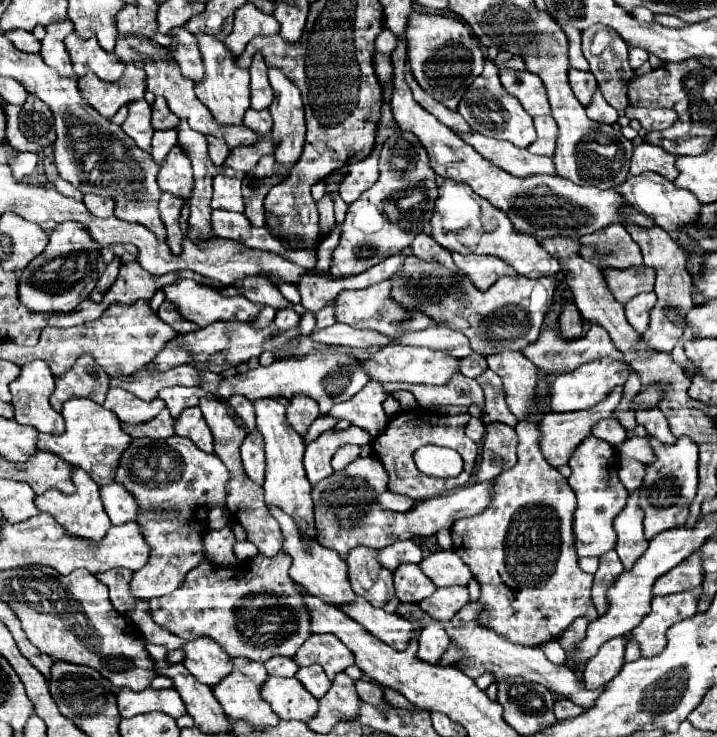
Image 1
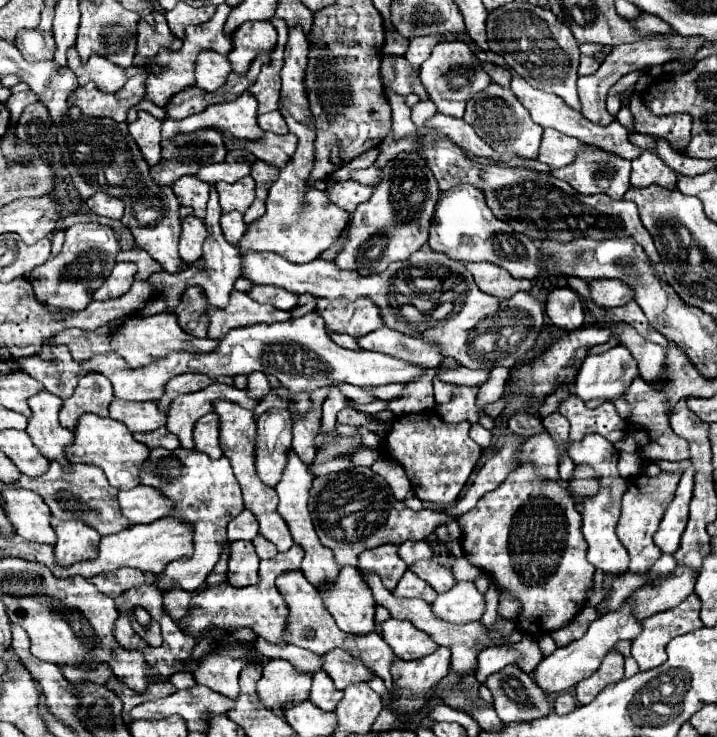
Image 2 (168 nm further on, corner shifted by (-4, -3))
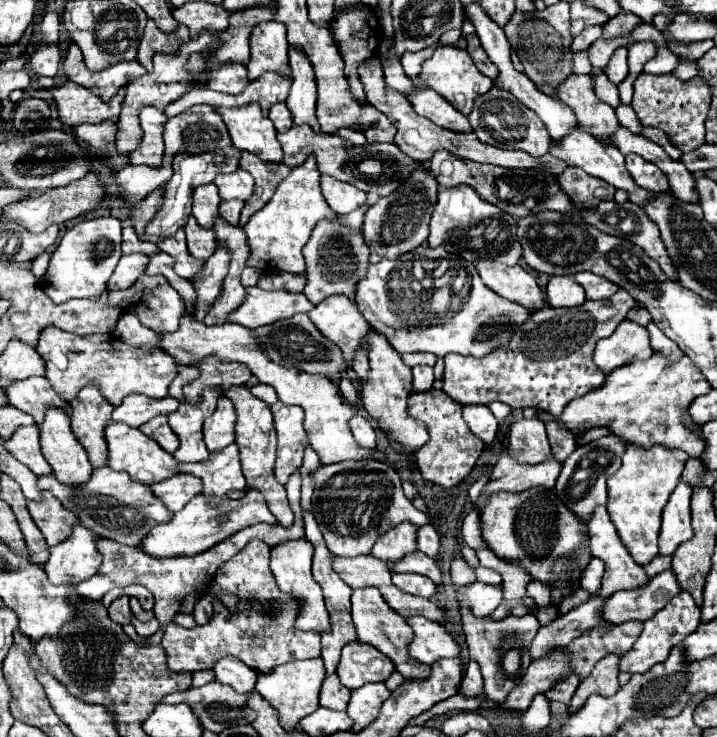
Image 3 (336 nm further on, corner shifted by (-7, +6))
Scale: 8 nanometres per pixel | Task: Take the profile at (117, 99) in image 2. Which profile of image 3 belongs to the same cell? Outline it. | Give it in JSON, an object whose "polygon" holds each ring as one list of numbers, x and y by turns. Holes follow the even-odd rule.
{"polygon":[[65,81,61,87,53,87,53,99,59,109,59,119,67,127,81,123,99,123,105,119,117,123,123,97,125,87,121,87,111,101,101,101,91,89,81,87,73,81]]}

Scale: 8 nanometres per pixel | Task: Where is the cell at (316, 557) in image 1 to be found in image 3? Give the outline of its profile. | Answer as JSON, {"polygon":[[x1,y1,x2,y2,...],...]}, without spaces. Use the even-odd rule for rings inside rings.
{"polygon":[[361,587,361,589,353,589,351,595,351,615,353,615,353,625,357,631,357,639,361,643,369,643,375,649,383,651,395,665,395,669,403,675,403,677,427,677,429,667,413,661,407,653,407,637,411,637,411,629,407,627,405,619,401,615,397,615,395,611,391,611,391,607,383,601,379,589,375,587]]}

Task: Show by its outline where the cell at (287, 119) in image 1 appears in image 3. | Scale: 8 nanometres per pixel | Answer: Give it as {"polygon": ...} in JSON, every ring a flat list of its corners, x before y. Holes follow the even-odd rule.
{"polygon":[[309,155,303,165,293,167,291,173,277,185,277,191,269,199,269,203,261,211,251,215,251,219,243,227,251,249,247,265,257,267,263,273,275,273,275,271,305,273,305,257,301,251,307,245,315,225,321,219,337,217,319,189,319,177,321,173,317,169,315,155]]}

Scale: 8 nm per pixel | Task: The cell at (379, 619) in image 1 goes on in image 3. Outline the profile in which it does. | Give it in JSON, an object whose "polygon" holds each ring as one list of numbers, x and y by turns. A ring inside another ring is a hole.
{"polygon":[[415,615,405,619,413,629,413,639,409,643,409,655,417,661,437,661,439,657,457,657,459,645,447,633,447,629,427,617]]}

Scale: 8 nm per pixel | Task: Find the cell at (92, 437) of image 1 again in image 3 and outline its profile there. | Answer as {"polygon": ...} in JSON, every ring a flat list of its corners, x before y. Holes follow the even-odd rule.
{"polygon":[[109,421,105,425,105,441,109,447,107,449,107,465,115,471,127,471,133,481,149,485,149,483,155,483,155,481,175,475,175,457,169,455,167,451,163,451,163,447,159,447,157,441,153,441,139,429,133,429,125,423]]}

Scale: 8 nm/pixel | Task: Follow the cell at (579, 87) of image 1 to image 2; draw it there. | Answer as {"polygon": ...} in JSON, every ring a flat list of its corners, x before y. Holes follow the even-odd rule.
{"polygon":[[664,36,652,38,652,42,628,42,628,46,614,46,610,56,604,60,604,64,594,74,578,78,578,98,580,98,580,104,582,104,580,112,590,122,606,126,608,122,612,122,612,116,606,110,606,94,608,94,610,86,616,84,624,74,628,74,632,70,652,68,656,64,664,64,664,62,670,62,670,60,672,60,672,50,668,50,668,46,664,46]]}

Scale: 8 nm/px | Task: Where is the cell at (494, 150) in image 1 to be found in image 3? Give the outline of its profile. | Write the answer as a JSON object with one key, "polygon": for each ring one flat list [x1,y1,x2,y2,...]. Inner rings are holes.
{"polygon":[[417,89,409,97,415,113,427,117,439,127,457,131,457,133,471,133,473,127,469,125,469,117,459,113,451,103,447,103,437,91,433,89]]}

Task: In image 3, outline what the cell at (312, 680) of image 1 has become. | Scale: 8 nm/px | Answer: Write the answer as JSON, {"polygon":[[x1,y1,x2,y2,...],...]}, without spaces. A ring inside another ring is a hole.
{"polygon":[[335,673,325,677,323,687,321,687,321,697,319,697,321,707,345,711,349,697,351,697,351,691,347,687,339,685,339,677,335,677]]}

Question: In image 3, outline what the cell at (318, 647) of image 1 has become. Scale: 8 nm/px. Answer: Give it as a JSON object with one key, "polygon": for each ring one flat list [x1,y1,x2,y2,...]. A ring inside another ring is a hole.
{"polygon":[[353,641,343,647,337,675,347,689,357,689,371,681,385,681,395,667,391,661,371,645]]}

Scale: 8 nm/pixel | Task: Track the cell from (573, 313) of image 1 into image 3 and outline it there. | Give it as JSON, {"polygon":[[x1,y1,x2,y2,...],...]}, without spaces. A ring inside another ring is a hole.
{"polygon":[[553,275,547,283,547,303,551,307,579,307,585,303,585,291,573,277]]}

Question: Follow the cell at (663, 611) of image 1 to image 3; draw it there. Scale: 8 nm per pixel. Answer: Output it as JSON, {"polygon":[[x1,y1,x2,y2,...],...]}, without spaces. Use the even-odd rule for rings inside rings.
{"polygon":[[681,591,679,595,675,595,667,607,663,607,661,611,657,611,651,619,647,619,643,623,643,633,639,635,639,639,635,641,633,649,621,657,619,669,621,671,629,671,629,673,645,673,649,671,655,663,665,661,665,657,669,655,669,651,673,649,673,645,681,643,689,633,693,633,701,623,701,609,695,603,695,599,691,597,689,591]]}

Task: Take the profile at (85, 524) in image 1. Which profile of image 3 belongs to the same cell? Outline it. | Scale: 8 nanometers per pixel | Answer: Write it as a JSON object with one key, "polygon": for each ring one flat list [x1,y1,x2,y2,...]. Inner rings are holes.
{"polygon":[[73,525,67,541,51,547,45,571,51,583,79,583,97,573,101,553,97,551,97,535,85,525]]}

